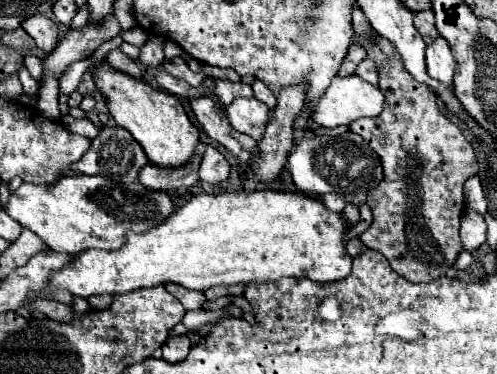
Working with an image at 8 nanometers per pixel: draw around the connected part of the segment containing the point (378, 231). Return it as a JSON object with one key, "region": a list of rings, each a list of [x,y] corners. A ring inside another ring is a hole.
{"region":[[[375,32],[373,40],[375,42],[357,38],[355,42],[367,48],[369,58],[375,60],[379,68],[379,88],[385,94],[385,108],[375,118],[359,118],[351,122],[349,128],[351,132],[363,136],[363,140],[379,154],[383,164],[383,180],[377,188],[373,188],[373,192],[367,194],[367,204],[373,210],[373,224],[359,238],[367,248],[381,252],[389,260],[391,268],[405,280],[433,282],[445,276],[447,268],[453,266],[463,250],[459,240],[459,218],[465,208],[463,182],[477,174],[479,168],[473,148],[461,134],[459,126],[455,126],[443,112],[439,112],[437,96],[429,88],[423,88],[423,84],[419,84],[413,76],[409,76],[399,56],[395,56],[395,48],[391,48],[387,40],[381,40],[381,36]]]}

